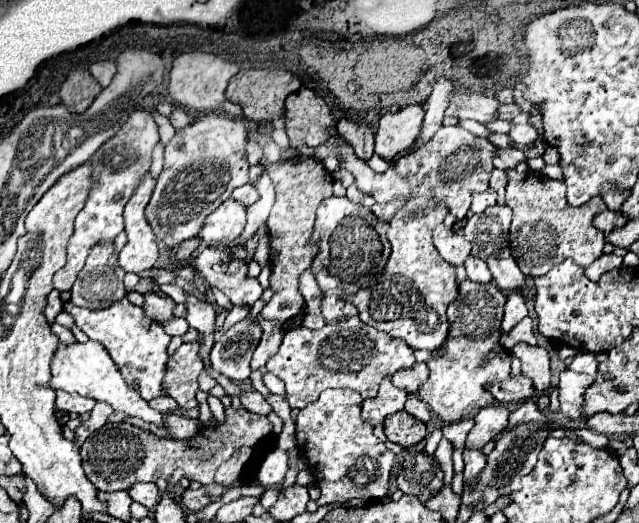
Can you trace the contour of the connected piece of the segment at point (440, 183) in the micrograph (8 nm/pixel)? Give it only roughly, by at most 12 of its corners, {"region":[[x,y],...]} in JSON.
{"region":[[459,124],[375,174],[325,144],[377,204],[429,196],[463,220],[489,188],[495,144]]}

